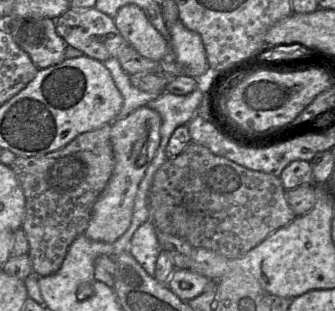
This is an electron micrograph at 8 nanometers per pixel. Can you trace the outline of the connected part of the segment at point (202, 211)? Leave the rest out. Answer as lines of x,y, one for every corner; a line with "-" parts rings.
194,142
177,156
167,158
155,172
149,191
149,209
150,219
158,231
176,235
193,248
211,250
228,259
243,257
271,233
296,218
287,203
280,177
247,169

